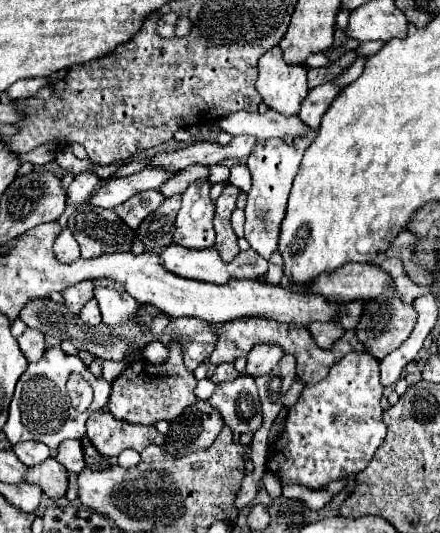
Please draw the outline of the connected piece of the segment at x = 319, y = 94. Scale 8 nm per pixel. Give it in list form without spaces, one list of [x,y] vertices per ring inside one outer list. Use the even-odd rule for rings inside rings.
[[[328,81],[324,85],[318,85],[314,89],[310,89],[308,97],[302,101],[302,109],[300,109],[300,119],[312,127],[312,131],[318,131],[320,121],[324,117],[324,113],[328,111],[328,107],[332,105],[332,101],[340,95],[340,91],[344,91],[344,87],[340,87],[334,81]]]

